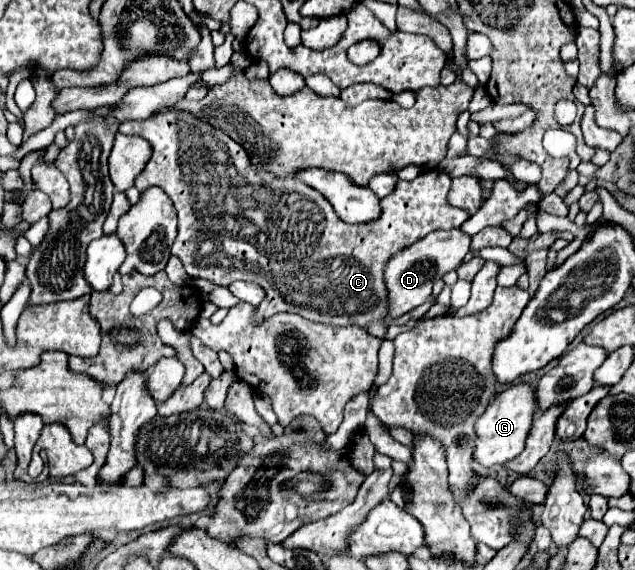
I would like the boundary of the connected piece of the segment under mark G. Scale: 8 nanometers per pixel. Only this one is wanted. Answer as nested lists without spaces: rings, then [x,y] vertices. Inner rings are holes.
[[[530,383],[508,387],[506,391],[496,395],[474,425],[476,433],[476,447],[472,453],[474,461],[478,461],[482,467],[492,467],[492,465],[502,465],[514,459],[518,453],[522,453],[524,441],[534,421],[534,411],[536,411],[536,399]]]

